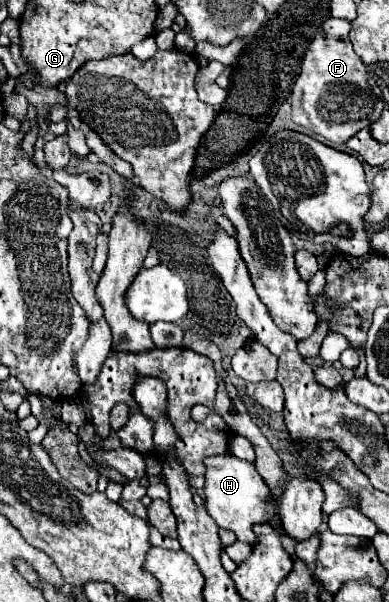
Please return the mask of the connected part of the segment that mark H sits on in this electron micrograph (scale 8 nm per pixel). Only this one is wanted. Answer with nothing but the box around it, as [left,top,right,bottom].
[205,453,275,543]

